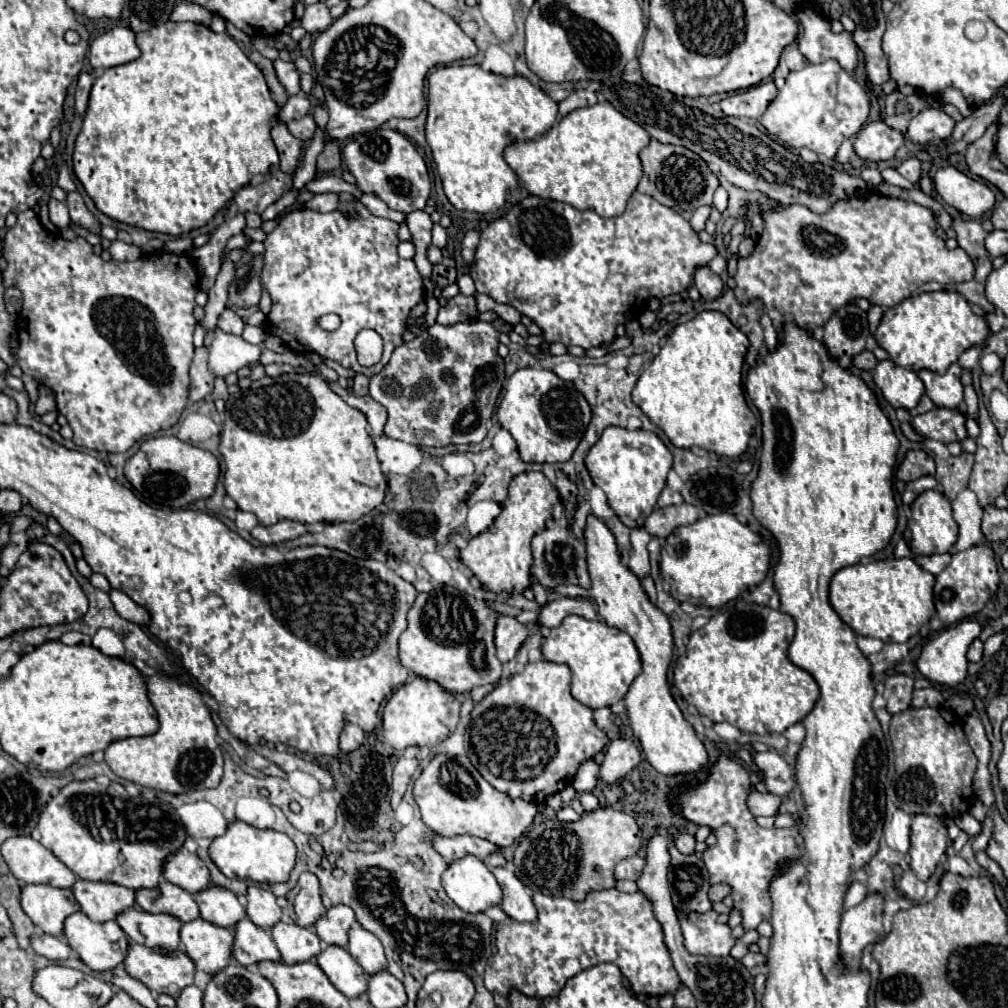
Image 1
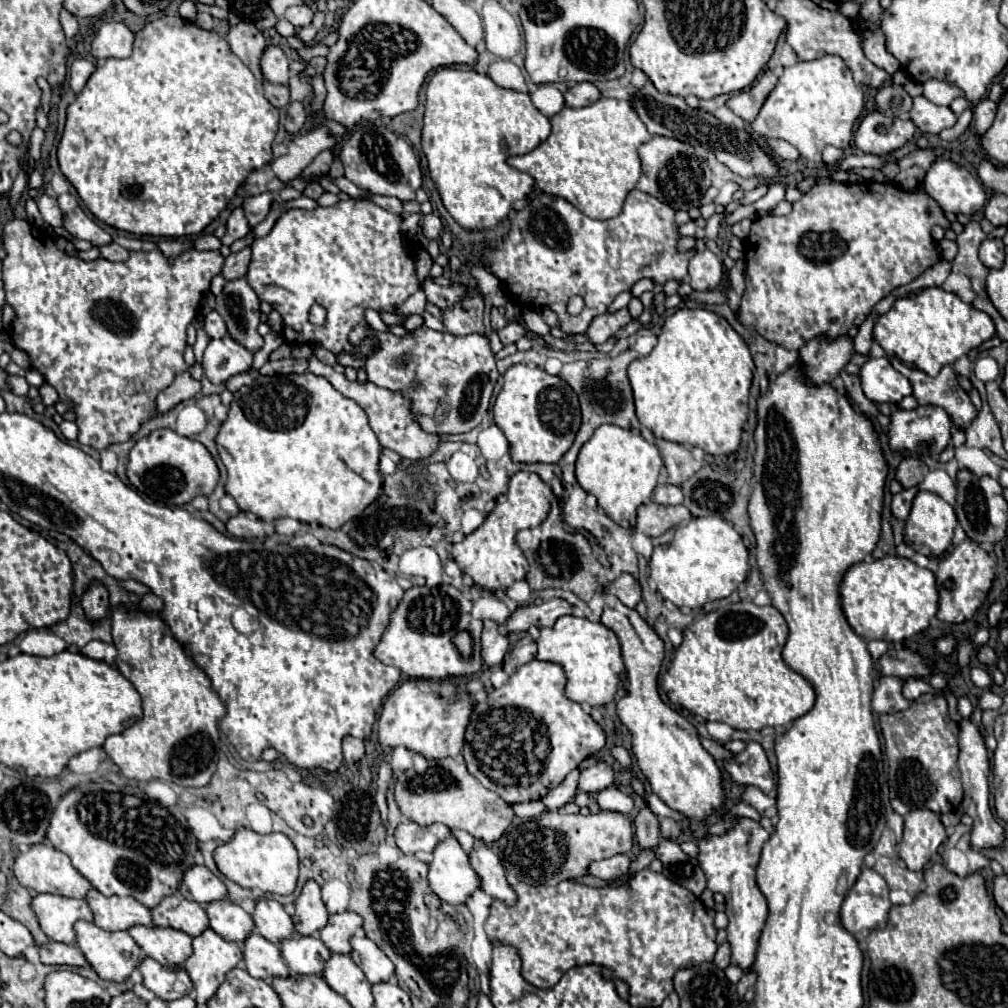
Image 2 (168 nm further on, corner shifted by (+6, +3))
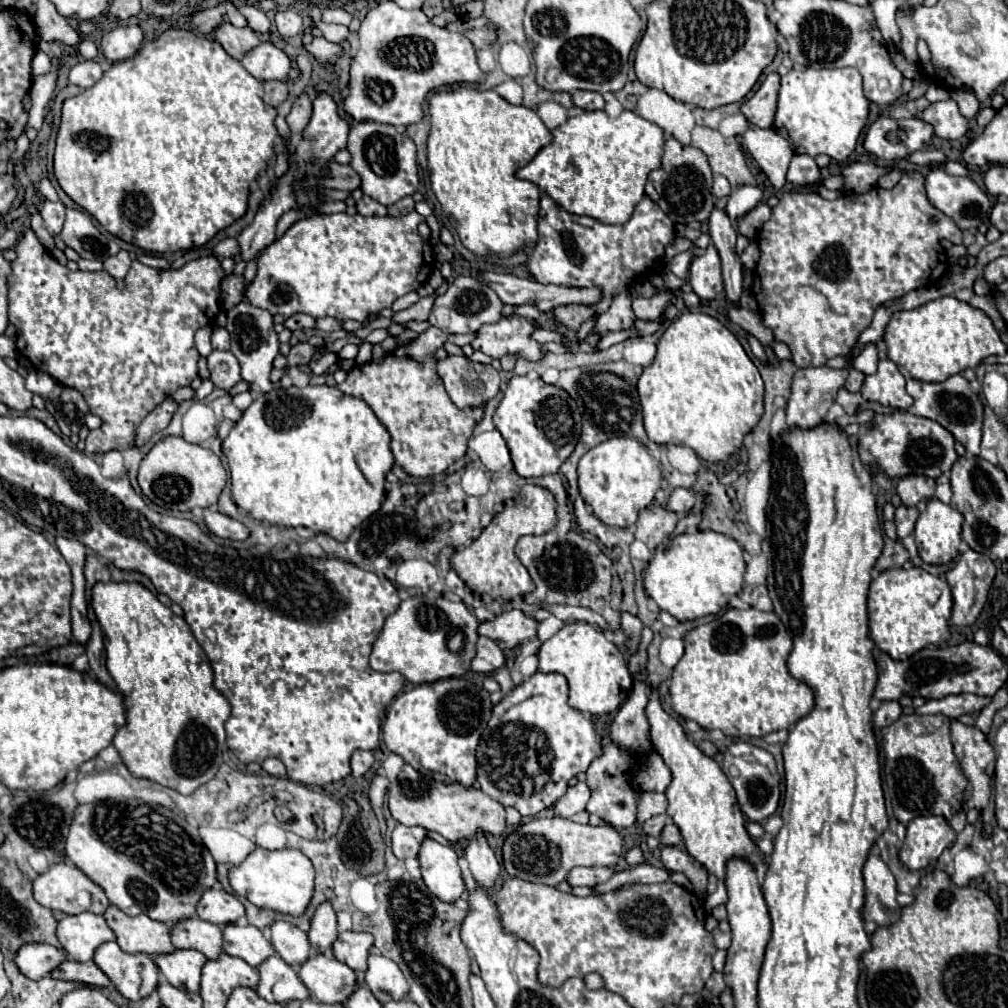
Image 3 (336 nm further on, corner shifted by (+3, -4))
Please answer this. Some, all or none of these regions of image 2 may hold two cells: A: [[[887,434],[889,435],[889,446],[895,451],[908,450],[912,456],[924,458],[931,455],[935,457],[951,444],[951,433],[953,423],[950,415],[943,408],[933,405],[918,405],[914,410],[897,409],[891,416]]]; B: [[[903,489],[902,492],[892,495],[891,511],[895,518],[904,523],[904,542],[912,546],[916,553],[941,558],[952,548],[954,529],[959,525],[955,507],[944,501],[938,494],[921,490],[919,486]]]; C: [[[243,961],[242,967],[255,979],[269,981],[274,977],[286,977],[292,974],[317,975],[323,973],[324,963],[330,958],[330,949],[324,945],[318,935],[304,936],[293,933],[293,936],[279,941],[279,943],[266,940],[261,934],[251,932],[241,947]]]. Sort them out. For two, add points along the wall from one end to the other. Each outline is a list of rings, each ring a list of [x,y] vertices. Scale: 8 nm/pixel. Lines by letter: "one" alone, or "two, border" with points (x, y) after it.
A: one
B: two, border (919, 489), (911, 501), (911, 506), (904, 522)
C: two, border (278, 944), (281, 958), (291, 972)

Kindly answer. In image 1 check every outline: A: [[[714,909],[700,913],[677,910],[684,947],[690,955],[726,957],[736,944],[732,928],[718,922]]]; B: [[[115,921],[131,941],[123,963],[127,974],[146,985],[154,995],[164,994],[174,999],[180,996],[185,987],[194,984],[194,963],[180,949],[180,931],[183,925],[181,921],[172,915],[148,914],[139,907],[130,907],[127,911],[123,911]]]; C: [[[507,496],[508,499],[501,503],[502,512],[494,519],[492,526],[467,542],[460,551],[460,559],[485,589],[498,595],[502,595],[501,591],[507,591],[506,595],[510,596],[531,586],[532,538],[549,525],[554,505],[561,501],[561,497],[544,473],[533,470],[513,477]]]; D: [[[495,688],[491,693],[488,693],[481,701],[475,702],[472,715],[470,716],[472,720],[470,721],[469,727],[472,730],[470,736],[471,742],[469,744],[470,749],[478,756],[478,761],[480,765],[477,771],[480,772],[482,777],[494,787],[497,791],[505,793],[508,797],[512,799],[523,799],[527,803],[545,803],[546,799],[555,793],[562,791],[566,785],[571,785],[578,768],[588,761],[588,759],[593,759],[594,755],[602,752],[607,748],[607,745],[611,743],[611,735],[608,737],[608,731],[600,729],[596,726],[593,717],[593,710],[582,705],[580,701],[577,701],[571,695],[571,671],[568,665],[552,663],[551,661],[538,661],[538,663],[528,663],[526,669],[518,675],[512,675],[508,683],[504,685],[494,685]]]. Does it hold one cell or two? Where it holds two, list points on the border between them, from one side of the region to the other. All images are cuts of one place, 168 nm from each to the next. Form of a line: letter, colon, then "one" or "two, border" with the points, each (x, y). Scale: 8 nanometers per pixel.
A: one
B: two, border (131, 942), (137, 942), (151, 948), (158, 948), (165, 953), (180, 949)
C: one
D: one

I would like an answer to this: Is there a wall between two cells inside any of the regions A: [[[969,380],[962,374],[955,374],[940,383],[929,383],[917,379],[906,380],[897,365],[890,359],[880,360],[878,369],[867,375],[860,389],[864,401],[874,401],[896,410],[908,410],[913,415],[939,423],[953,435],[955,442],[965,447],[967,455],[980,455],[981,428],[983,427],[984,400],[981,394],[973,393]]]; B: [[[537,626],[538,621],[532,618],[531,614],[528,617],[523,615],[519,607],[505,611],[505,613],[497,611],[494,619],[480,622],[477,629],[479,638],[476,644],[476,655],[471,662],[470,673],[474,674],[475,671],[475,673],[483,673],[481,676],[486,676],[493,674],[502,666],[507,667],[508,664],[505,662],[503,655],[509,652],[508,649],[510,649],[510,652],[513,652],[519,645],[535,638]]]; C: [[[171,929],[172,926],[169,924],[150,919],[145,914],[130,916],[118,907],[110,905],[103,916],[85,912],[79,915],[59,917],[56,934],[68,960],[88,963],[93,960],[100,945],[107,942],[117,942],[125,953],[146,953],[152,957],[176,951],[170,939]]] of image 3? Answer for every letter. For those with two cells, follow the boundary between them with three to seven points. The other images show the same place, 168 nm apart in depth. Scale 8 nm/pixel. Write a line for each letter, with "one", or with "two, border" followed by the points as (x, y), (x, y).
A: two, border (906, 380), (906, 392), (913, 399), (908, 410)
B: two, border (479, 636), (488, 636), (505, 652)
C: two, border (102, 916), (106, 924), (113, 931), (116, 941)

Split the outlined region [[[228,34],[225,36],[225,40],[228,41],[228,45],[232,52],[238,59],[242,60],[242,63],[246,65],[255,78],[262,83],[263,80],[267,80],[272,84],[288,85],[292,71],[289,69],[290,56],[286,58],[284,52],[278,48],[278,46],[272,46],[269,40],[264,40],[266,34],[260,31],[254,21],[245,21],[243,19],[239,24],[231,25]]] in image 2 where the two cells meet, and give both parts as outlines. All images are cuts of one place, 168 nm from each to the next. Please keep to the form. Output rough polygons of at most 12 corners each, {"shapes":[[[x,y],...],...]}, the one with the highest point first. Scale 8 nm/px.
{"shapes":[[[254,21],[231,25],[225,40],[262,83],[269,44]],[[267,45],[260,67],[264,79],[288,85],[292,71],[278,46]]]}

